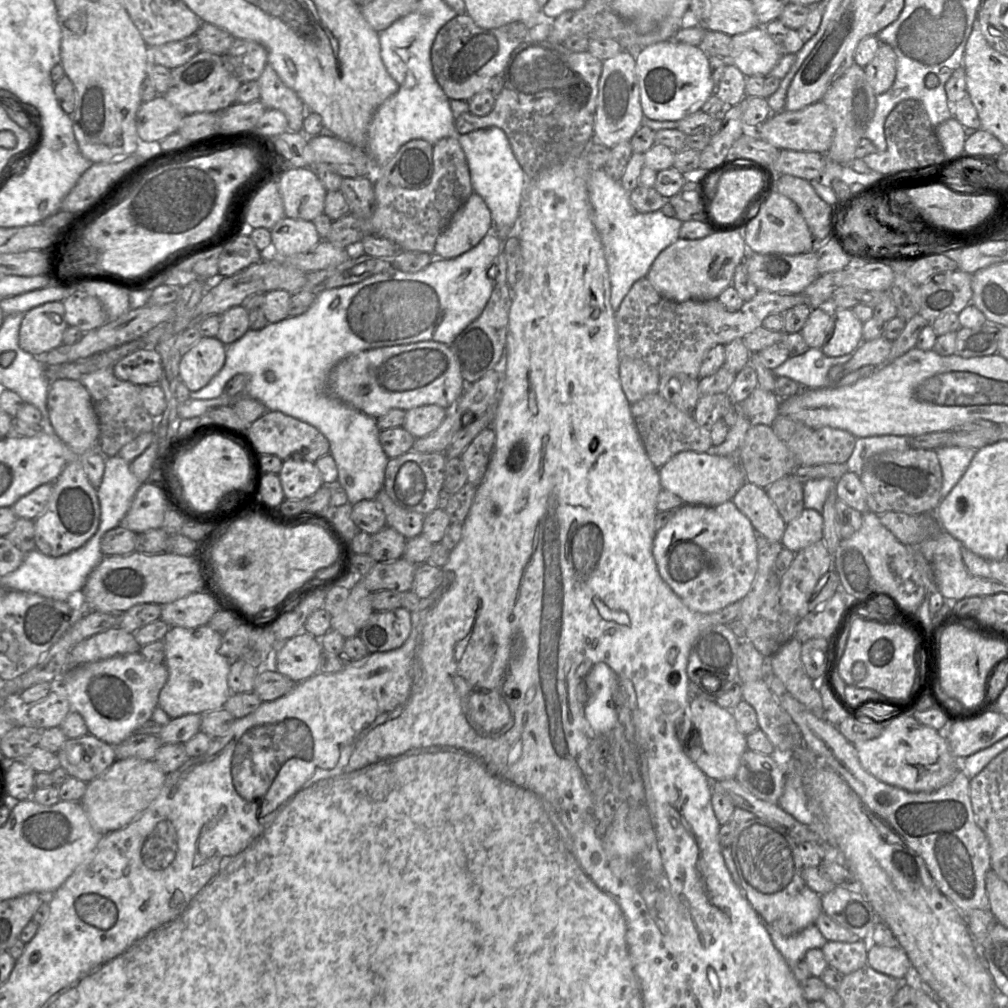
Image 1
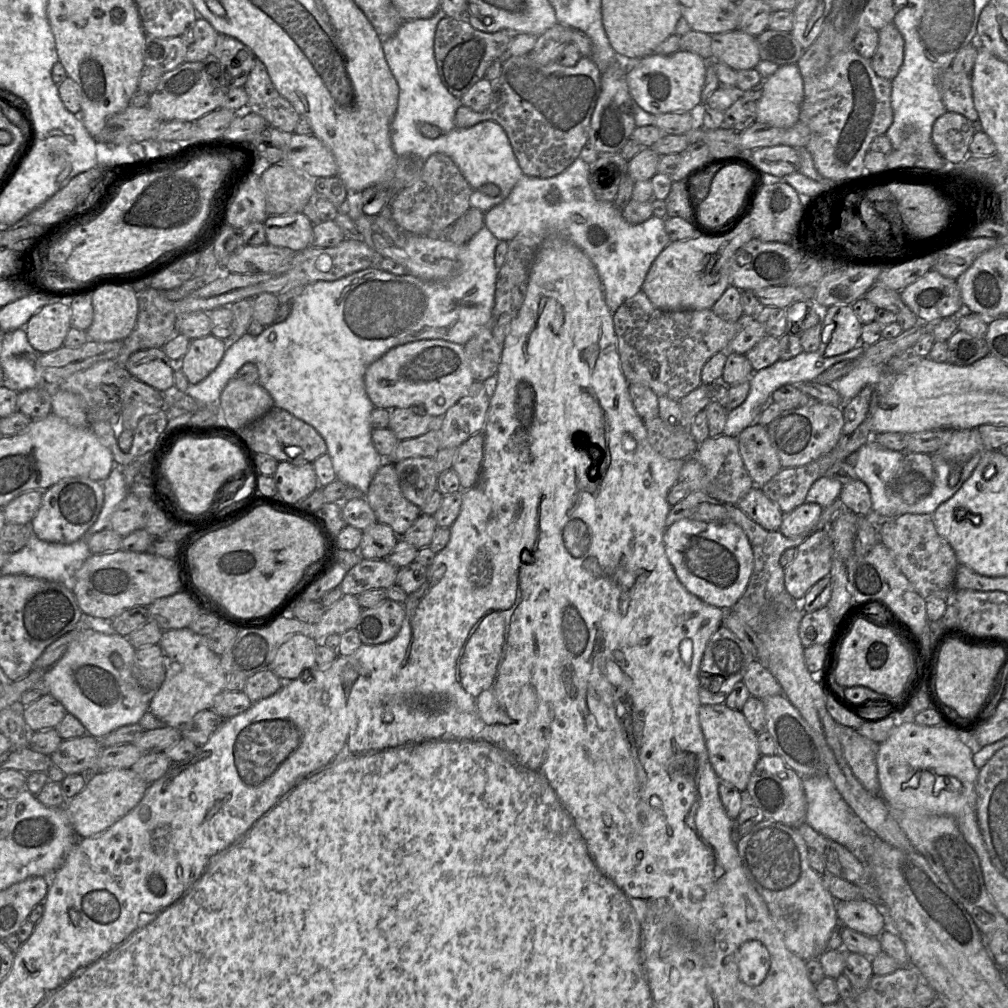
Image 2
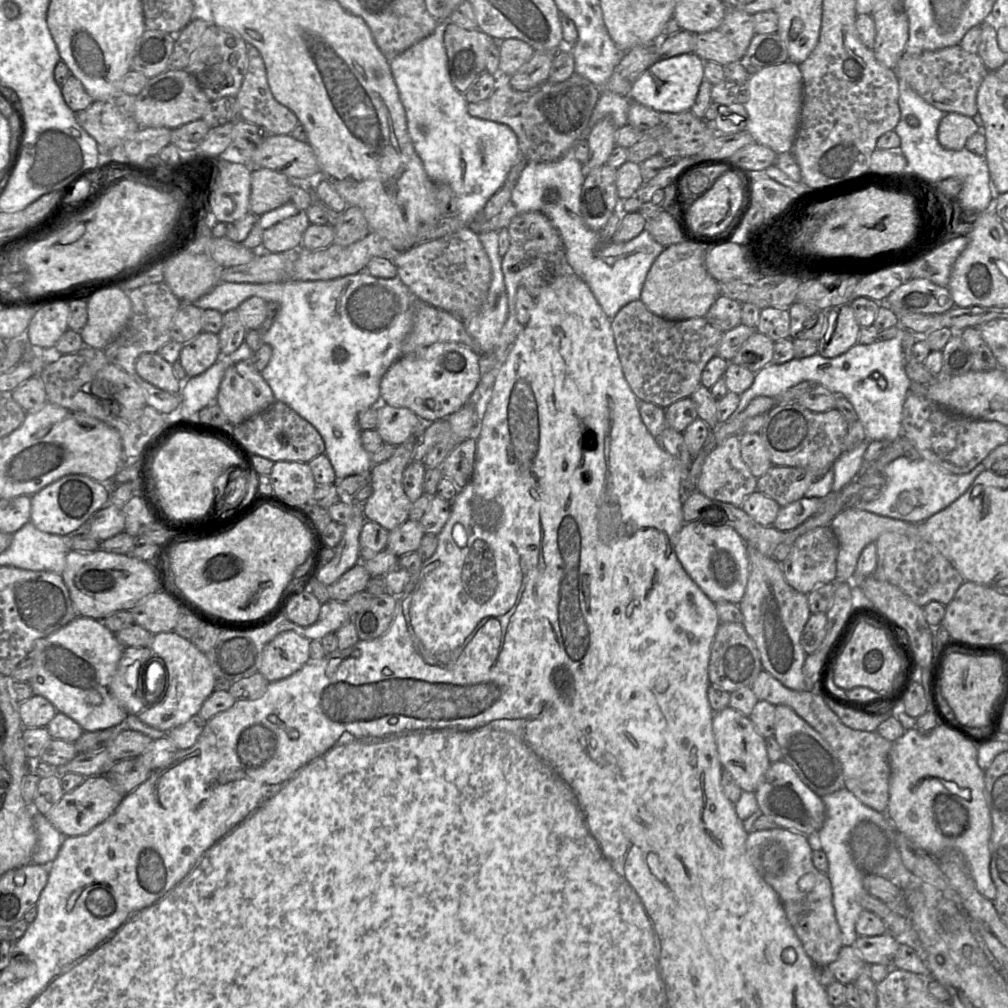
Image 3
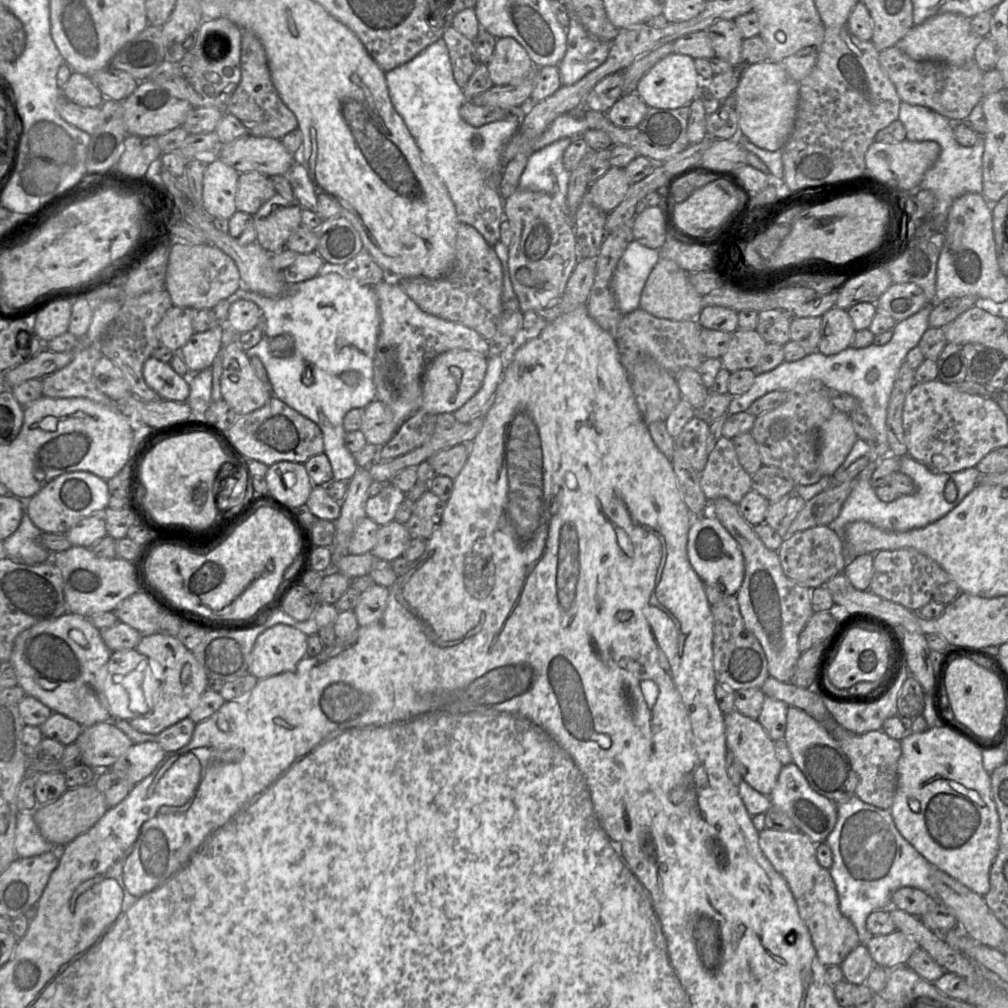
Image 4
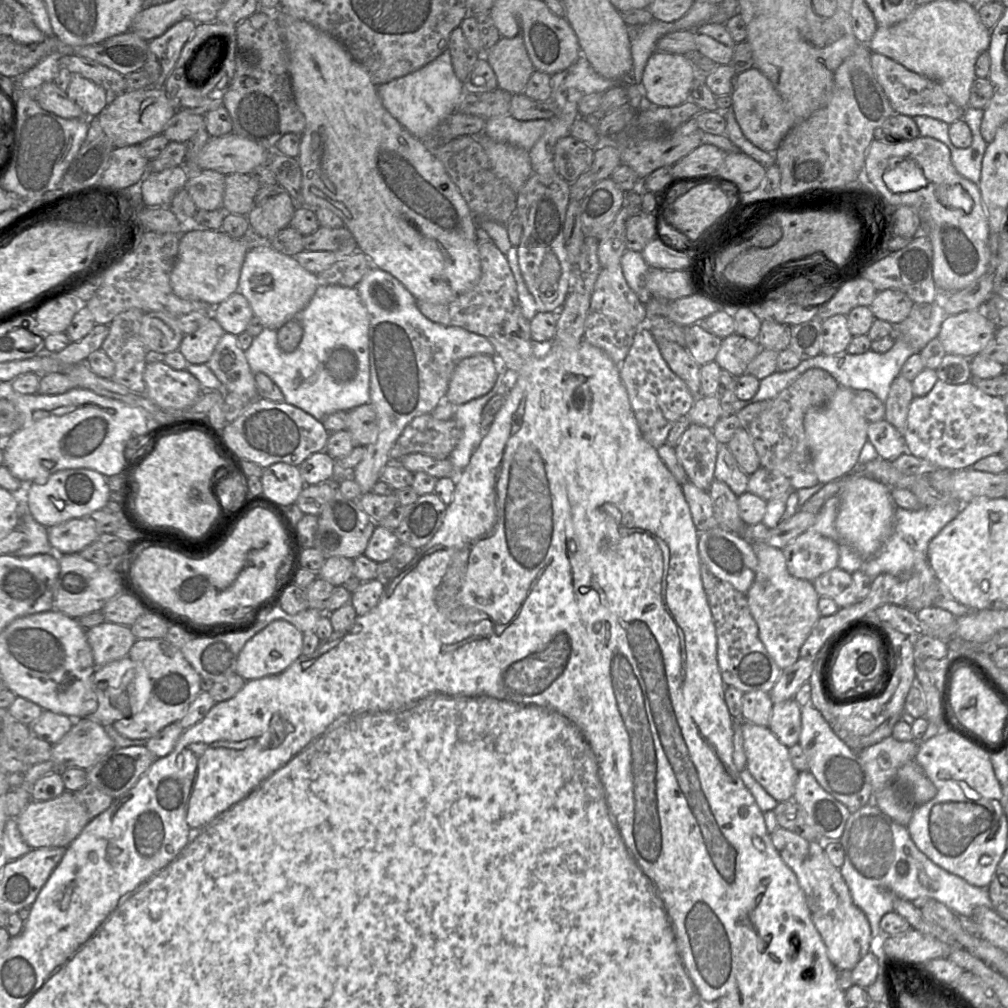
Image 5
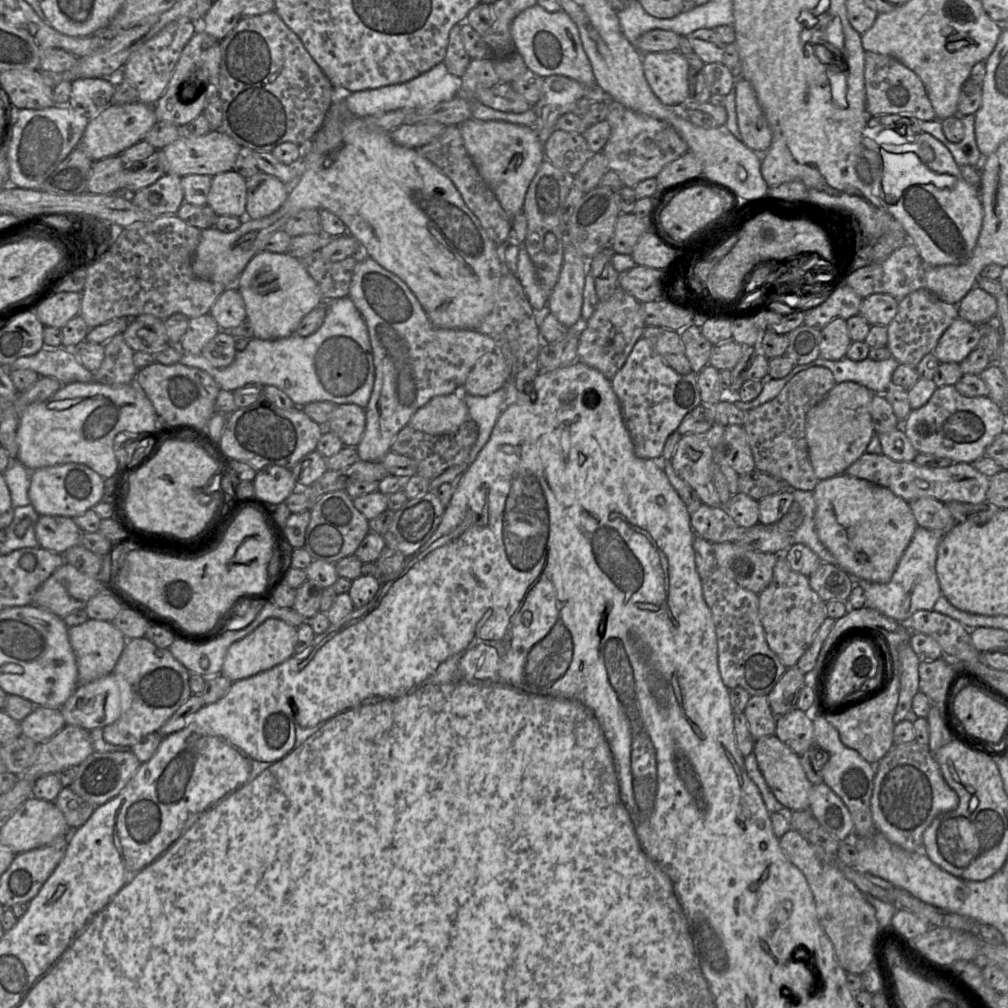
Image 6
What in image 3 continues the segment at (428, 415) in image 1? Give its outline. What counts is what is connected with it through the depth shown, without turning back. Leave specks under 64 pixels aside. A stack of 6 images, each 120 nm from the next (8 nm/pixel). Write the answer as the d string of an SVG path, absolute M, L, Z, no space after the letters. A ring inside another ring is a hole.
M380 401L377 411L378 423L375 429L384 443L398 446L426 429L427 424L406 407L393 407Z

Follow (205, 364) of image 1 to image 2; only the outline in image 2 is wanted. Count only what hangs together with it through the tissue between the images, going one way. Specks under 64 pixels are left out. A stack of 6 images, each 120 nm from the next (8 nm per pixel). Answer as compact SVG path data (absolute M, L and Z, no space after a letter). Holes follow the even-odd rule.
M213 335L192 339L177 367L184 373L189 384L198 384L220 364L227 346L228 342Z

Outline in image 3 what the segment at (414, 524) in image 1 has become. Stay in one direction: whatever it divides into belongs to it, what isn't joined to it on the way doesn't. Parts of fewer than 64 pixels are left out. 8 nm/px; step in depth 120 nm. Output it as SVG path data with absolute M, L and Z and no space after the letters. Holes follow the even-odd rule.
M415 433L406 441L396 446L394 454L389 459L374 464L370 469L370 484L373 488L373 493L365 503L360 505L366 520L378 523L388 532L401 526L409 519L412 503L404 491L402 476L405 468L412 461L412 455L420 443L421 437L422 433Z

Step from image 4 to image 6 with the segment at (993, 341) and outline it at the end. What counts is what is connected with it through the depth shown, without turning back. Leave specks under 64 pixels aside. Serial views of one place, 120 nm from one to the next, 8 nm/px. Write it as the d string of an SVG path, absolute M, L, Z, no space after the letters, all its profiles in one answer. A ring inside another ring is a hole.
M958 317L945 330L932 352L940 363L960 364L975 350L980 339L979 326Z

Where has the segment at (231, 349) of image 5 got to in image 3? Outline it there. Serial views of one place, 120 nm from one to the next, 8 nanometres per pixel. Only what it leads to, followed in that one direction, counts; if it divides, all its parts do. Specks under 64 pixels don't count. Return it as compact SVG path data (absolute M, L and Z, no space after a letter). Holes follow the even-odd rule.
M251 361L238 362L226 370L216 398L228 426L244 422L275 401L270 386Z

